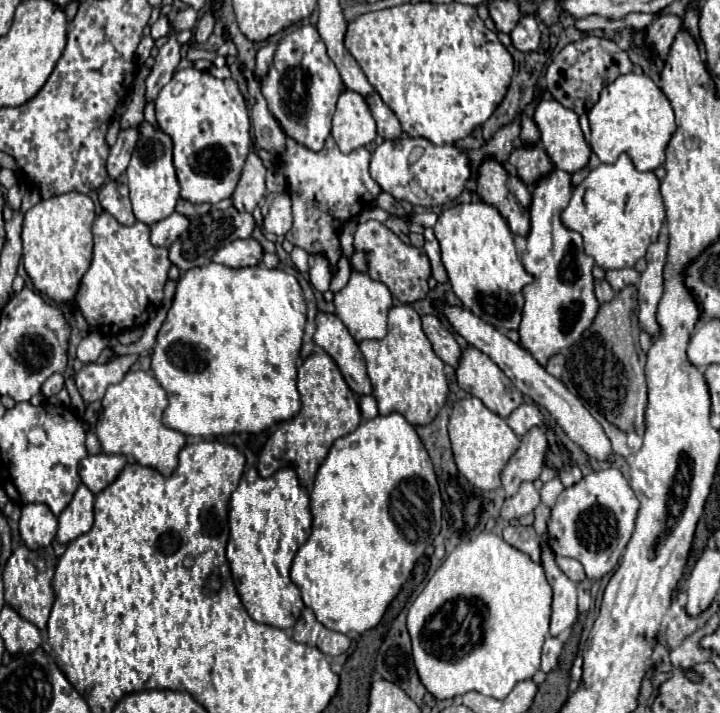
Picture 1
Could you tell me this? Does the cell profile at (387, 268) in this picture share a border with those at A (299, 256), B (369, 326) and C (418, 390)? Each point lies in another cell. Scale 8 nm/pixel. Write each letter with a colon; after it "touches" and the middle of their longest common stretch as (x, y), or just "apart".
A: apart
B: touches (383, 284)
C: touches (403, 303)

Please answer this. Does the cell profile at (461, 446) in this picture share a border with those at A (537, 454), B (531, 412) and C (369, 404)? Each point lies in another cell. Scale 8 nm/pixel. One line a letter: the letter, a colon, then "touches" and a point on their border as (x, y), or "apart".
A: touches (507, 462)
B: touches (511, 428)
C: apart

